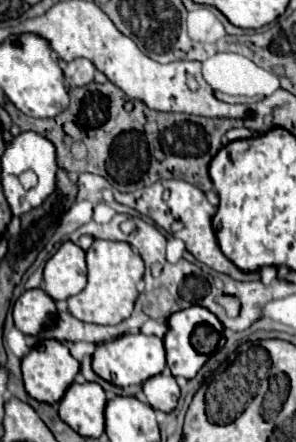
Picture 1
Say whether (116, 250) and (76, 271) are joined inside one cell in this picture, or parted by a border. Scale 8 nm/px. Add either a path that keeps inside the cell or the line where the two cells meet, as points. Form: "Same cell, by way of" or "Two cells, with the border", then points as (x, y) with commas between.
Two cells, with the border (67, 300), (72, 295), (80, 293), (87, 285), (85, 252)

